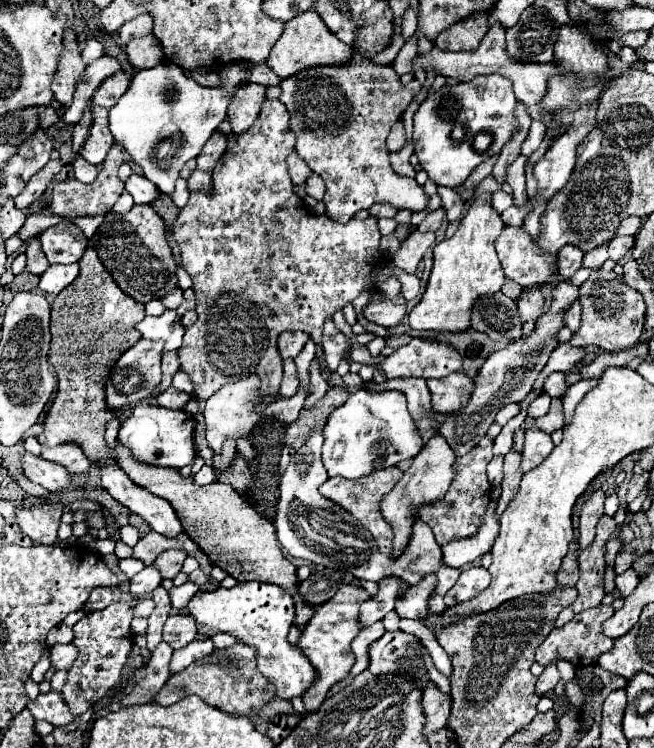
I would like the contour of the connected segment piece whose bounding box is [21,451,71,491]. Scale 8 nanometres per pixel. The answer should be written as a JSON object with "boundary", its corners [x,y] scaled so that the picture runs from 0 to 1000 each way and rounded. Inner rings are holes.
{"boundary":[[[44,603],[35,606],[32,622],[35,622],[38,638],[50,646],[66,648],[72,656],[84,656],[84,654],[90,656],[106,648],[109,635],[102,632],[102,627],[96,627],[93,622],[84,622],[78,616],[69,616],[66,611],[57,611]]]}

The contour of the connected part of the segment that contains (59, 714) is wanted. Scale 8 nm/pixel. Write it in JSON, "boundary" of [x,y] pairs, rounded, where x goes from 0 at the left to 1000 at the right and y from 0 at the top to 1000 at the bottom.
{"boundary":[[[75,924],[75,926],[60,926],[57,934],[41,940],[41,948],[50,953],[54,961],[72,964],[84,972],[99,972],[112,964],[109,951],[102,948],[102,940],[96,937],[90,924]]]}

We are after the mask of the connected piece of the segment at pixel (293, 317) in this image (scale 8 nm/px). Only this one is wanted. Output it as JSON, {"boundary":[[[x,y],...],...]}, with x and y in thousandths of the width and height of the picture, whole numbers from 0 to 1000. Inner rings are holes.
{"boundary":[[[405,132],[405,138],[399,140],[399,151],[390,159],[390,164],[384,167],[384,172],[378,172],[375,178],[347,178],[347,197],[341,202],[341,210],[332,215],[329,229],[326,229],[326,253],[320,258],[310,255],[298,255],[289,263],[286,277],[274,285],[268,303],[265,303],[265,317],[277,330],[277,349],[280,349],[280,360],[292,368],[298,384],[298,397],[301,397],[301,432],[295,437],[286,437],[283,451],[280,451],[280,464],[274,467],[274,483],[277,483],[277,493],[292,504],[295,515],[298,515],[298,531],[301,533],[320,533],[338,515],[353,512],[353,509],[369,509],[381,501],[393,501],[399,507],[396,512],[396,523],[405,523],[405,528],[420,531],[427,528],[427,512],[430,512],[430,477],[424,469],[424,451],[436,443],[466,443],[479,451],[479,456],[485,461],[491,461],[491,448],[494,448],[494,432],[500,424],[506,424],[518,410],[528,410],[531,405],[537,405],[543,397],[549,397],[549,392],[555,389],[555,384],[561,378],[570,381],[567,394],[573,394],[573,384],[576,392],[589,394],[589,397],[607,397],[613,378],[604,370],[595,370],[586,378],[570,378],[567,376],[567,365],[573,362],[573,357],[583,357],[589,344],[580,338],[580,322],[583,322],[583,311],[576,306],[576,293],[573,290],[561,290],[561,293],[537,293],[531,301],[515,298],[509,293],[503,293],[500,287],[476,287],[466,274],[460,271],[460,266],[448,258],[448,245],[445,237],[439,231],[439,210],[448,205],[451,197],[451,178],[442,170],[442,151],[436,146],[436,140],[427,132]]]}

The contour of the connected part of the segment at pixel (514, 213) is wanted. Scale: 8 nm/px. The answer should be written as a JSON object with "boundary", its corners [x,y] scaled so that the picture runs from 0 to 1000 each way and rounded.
{"boundary":[[[806,271],[800,279],[794,279],[794,277],[778,277],[775,282],[769,282],[766,285],[766,293],[769,293],[769,298],[772,301],[800,301],[800,293],[803,293],[803,287],[812,282],[812,271]]]}

